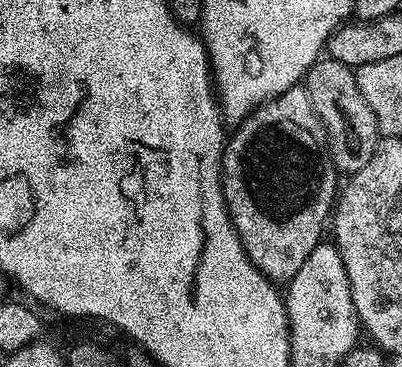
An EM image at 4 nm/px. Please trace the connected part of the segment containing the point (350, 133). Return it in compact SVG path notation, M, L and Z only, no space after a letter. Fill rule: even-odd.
M320 57L308 69L305 86L311 93L311 100L321 117L323 128L327 130L327 144L336 168L343 173L365 169L365 165L369 165L369 157L373 157L377 149L381 136L377 117L373 117L373 109L369 109L369 101L361 97L354 70L336 59Z

